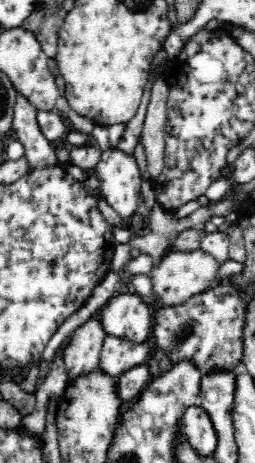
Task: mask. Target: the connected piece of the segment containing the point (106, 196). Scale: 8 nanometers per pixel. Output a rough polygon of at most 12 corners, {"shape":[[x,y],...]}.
{"shape":[[102,151],[101,197],[127,223],[142,201],[135,158]]}

